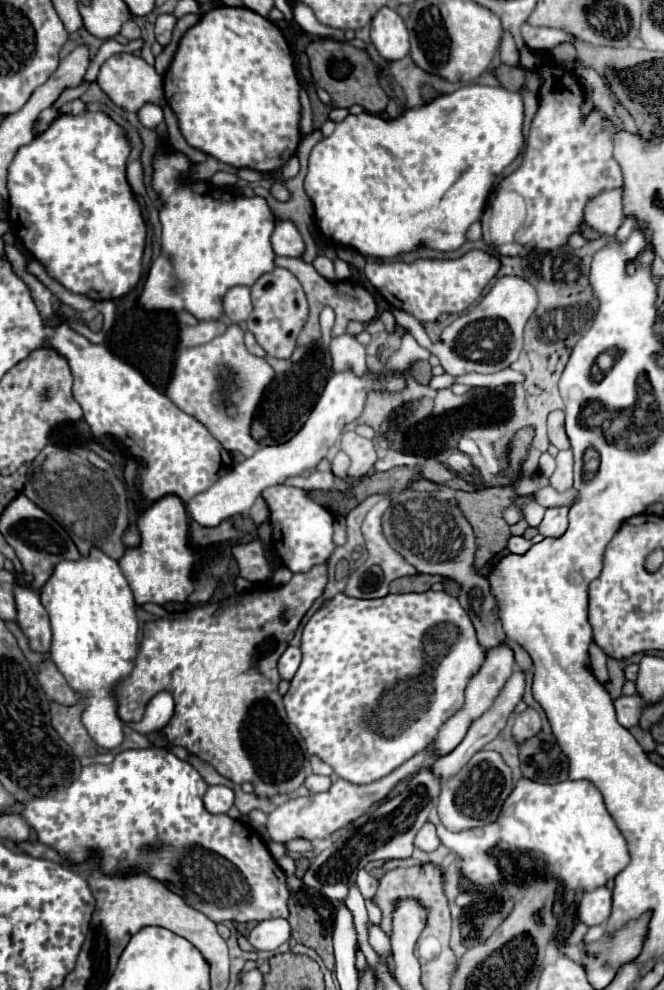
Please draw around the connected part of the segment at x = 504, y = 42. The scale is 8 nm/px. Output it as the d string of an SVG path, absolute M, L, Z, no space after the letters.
M507 30L503 32L503 38L501 38L499 56L501 56L503 64L509 64L509 66L515 66L515 64L519 64L519 52L517 52L515 40L513 40L513 36L511 36Z

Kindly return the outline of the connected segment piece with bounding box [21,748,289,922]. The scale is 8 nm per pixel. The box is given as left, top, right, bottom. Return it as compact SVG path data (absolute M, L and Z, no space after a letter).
M165 748L125 750L125 752L119 752L111 764L89 764L89 766L85 766L81 770L81 774L79 774L79 778L69 788L65 788L63 792L57 792L57 794L47 796L47 798L35 798L35 800L27 802L25 808L23 808L23 812L21 812L21 816L27 820L29 826L35 828L39 842L55 848L59 854L67 856L69 860L83 862L85 858L93 856L93 850L101 850L101 870L105 874L123 874L123 872L129 872L129 870L147 872L149 876L153 876L153 878L157 878L161 882L167 882L167 886L175 894L183 896L189 906L197 908L199 912L203 912L213 922L225 922L225 920L231 920L231 922L251 922L251 920L257 920L257 922L261 922L261 920L273 920L273 918L287 918L289 916L289 910L287 910L289 890L285 886L285 878L287 878L285 872L277 866L277 862L269 854L265 842L261 840L261 836L251 826L247 826L247 824L243 824L239 820L233 820L227 814L209 814L203 808L203 794L205 792L207 792L207 784L199 776L199 772L189 762L177 758L175 754L167 752Z

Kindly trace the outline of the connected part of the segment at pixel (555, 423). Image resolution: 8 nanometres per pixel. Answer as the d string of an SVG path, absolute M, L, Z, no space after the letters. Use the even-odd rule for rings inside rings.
M553 410L549 416L547 416L547 434L549 434L549 440L551 444L555 444L559 450L563 448L569 448L569 440L565 436L565 428L563 428L563 418L565 414L561 410Z

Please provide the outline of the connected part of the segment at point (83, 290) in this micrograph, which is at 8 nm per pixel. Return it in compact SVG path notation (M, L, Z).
M103 112L79 116L59 114L31 144L17 150L9 166L9 224L25 248L67 290L93 300L113 300L133 290L141 278L145 220L125 180L125 160L131 148L123 130Z

